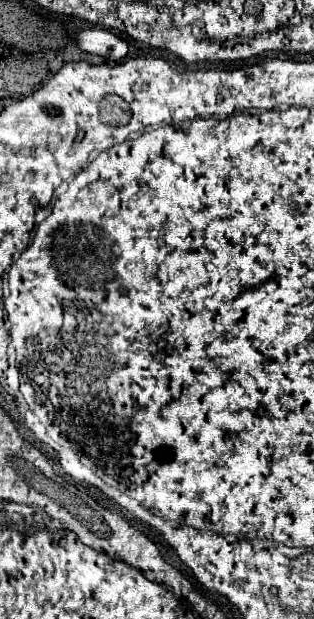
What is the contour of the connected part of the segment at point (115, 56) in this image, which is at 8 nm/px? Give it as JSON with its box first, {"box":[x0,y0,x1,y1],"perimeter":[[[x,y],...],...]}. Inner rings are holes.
{"box":[74,28,128,62],"perimeter":[[[84,28],[76,34],[74,40],[82,52],[102,56],[104,60],[110,60],[110,62],[124,60],[128,52],[128,44],[122,38],[102,28]]]}

